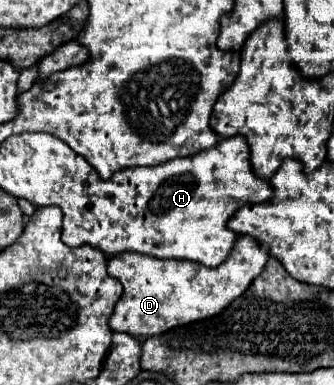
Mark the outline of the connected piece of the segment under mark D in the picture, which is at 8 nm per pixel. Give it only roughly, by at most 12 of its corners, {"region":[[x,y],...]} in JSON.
{"region":[[242,236],[208,268],[134,252],[108,260],[114,332],[148,338],[222,312],[262,272]]}

